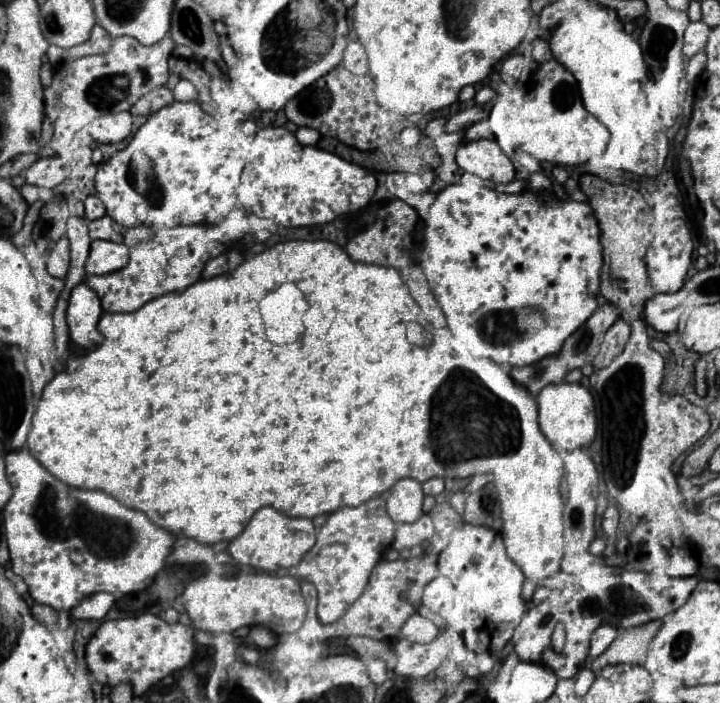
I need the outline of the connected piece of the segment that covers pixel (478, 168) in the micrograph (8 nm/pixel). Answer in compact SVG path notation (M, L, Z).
M463 141L457 149L457 163L463 171L473 173L481 179L491 179L495 183L509 183L515 179L515 167L511 159L499 149L495 141Z

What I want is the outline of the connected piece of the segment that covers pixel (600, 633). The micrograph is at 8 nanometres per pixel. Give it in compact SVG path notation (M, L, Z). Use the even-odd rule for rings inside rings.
M601 625L595 629L595 633L591 635L591 657L601 655L617 637L617 629L611 625Z

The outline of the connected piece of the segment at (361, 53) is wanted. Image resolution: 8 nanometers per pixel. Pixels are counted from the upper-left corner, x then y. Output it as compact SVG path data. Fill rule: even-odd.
M349 41L343 55L343 67L355 75L367 75L367 53L359 41Z

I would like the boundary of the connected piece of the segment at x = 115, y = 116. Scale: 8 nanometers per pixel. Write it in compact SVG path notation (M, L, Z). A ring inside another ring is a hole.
M129 111L109 113L89 123L89 133L97 143L119 143L129 137L133 127L133 115Z

